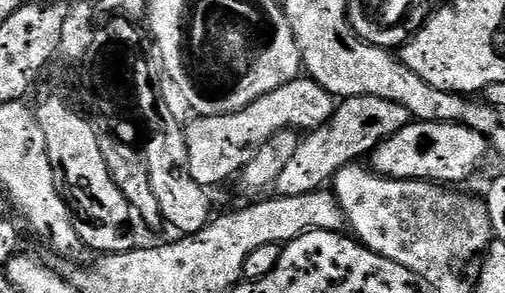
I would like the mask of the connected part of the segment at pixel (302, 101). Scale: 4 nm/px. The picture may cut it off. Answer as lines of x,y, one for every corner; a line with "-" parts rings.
299,78
262,95
236,113
198,117
186,128
189,166
194,182
212,190
215,184
224,184
231,176
239,177
250,158
254,158
254,154
258,154
260,147
274,138
274,134
289,130
299,130
304,134
312,132
315,128
321,128
336,113
337,107
337,97
331,96
317,80

